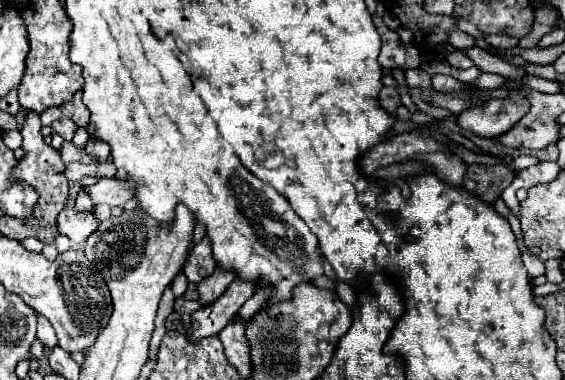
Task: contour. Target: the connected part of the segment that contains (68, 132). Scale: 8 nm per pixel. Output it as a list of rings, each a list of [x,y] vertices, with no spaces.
[[[61,118],[61,120],[55,120],[55,122],[51,124],[51,128],[53,128],[53,132],[57,132],[59,136],[63,136],[65,140],[71,140],[79,126],[77,126],[73,120],[69,120],[69,118]]]

